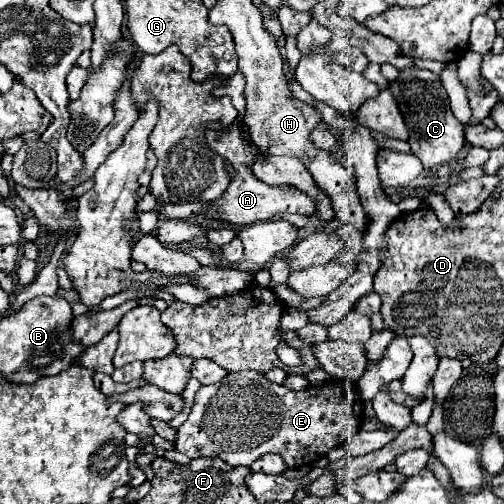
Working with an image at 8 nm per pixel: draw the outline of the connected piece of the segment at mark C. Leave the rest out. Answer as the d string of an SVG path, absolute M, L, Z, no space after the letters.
M414 66L414 68L400 70L400 76L392 80L388 88L396 98L404 122L410 130L410 140L408 140L410 150L416 158L420 158L422 166L430 170L434 166L454 160L464 146L464 136L462 136L464 126L454 118L450 110L450 100L440 82L440 76L430 70L420 70Z

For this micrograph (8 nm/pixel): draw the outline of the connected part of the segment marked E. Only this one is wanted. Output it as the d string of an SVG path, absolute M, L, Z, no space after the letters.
M238 372L226 374L222 382L214 386L202 386L196 392L196 400L188 420L178 428L176 448L178 452L200 458L212 456L228 462L230 466L252 466L264 454L280 454L288 468L310 466L314 460L320 460L328 454L328 450L348 442L362 424L362 396L354 384L354 380L332 380L320 386L308 386L306 390L292 392L280 384L270 382L264 374L258 372Z

